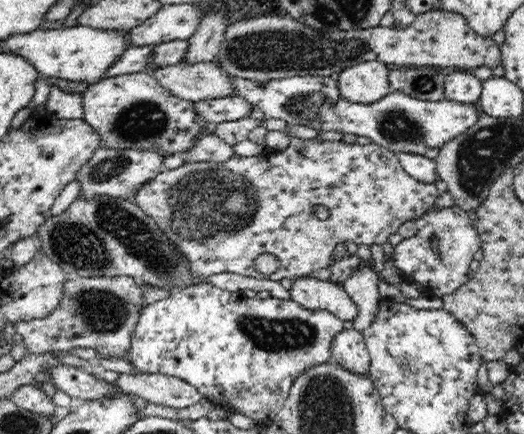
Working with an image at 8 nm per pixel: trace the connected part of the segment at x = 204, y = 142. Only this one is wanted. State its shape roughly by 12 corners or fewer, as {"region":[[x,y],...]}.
{"region":[[214,132],[196,141],[185,162],[225,162],[233,145]]}

